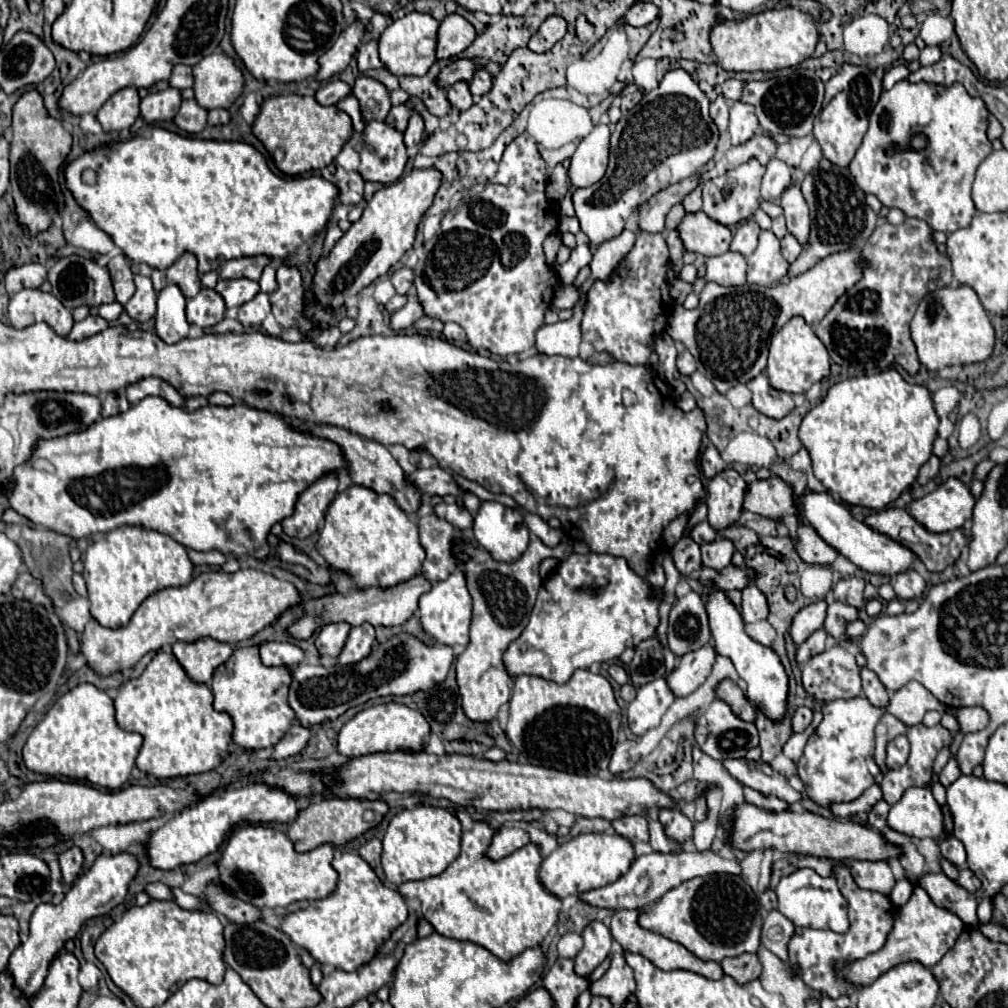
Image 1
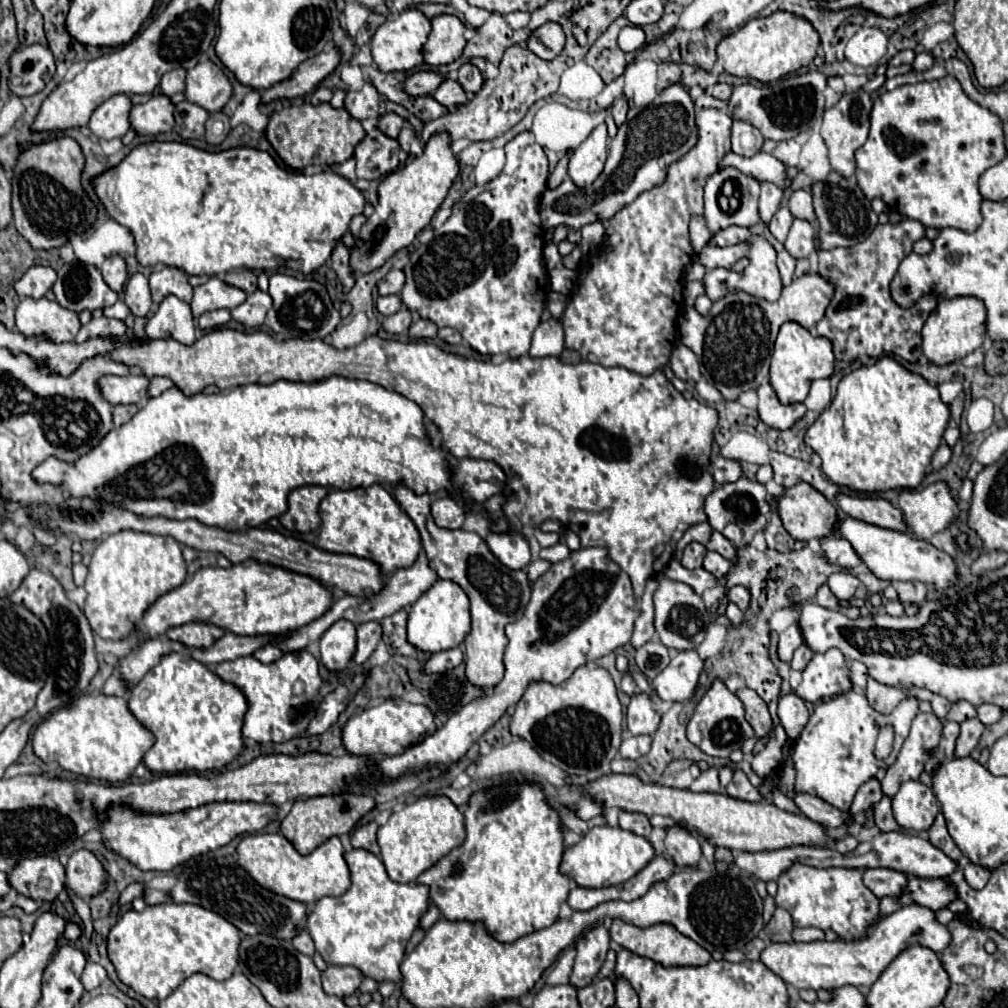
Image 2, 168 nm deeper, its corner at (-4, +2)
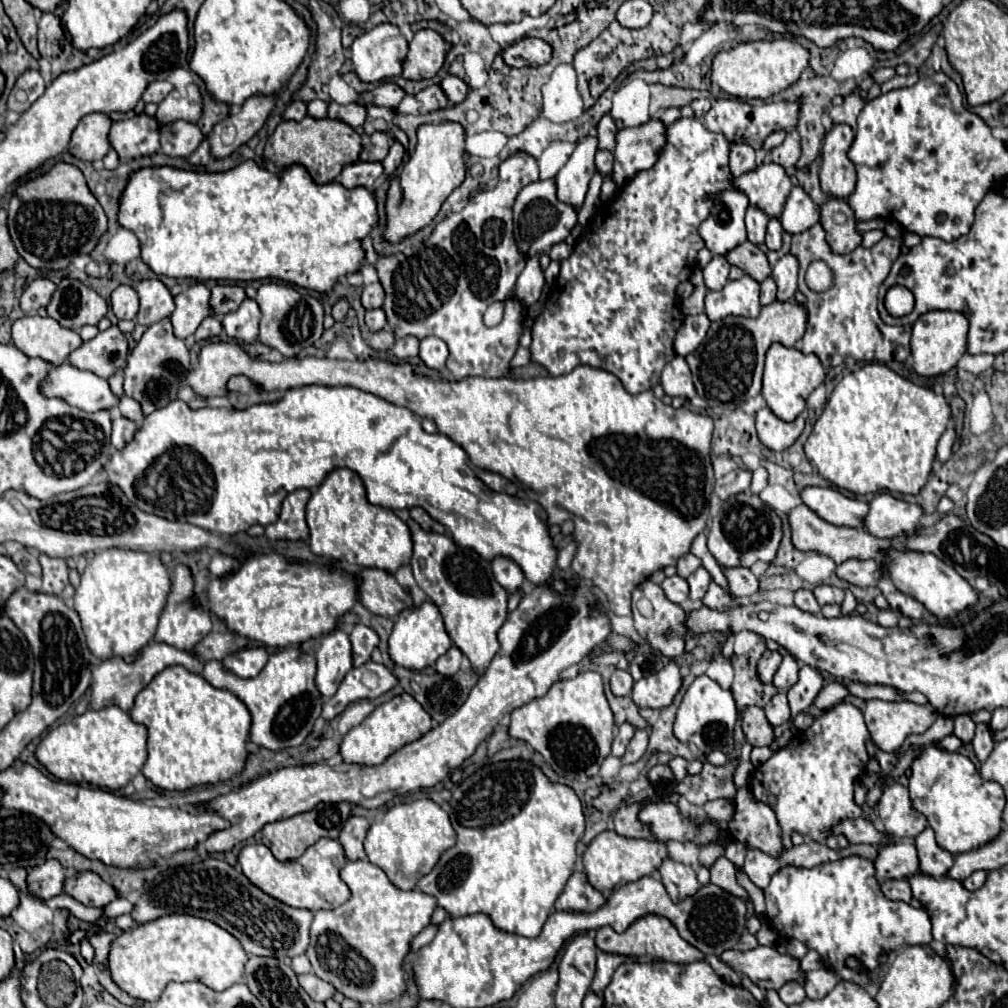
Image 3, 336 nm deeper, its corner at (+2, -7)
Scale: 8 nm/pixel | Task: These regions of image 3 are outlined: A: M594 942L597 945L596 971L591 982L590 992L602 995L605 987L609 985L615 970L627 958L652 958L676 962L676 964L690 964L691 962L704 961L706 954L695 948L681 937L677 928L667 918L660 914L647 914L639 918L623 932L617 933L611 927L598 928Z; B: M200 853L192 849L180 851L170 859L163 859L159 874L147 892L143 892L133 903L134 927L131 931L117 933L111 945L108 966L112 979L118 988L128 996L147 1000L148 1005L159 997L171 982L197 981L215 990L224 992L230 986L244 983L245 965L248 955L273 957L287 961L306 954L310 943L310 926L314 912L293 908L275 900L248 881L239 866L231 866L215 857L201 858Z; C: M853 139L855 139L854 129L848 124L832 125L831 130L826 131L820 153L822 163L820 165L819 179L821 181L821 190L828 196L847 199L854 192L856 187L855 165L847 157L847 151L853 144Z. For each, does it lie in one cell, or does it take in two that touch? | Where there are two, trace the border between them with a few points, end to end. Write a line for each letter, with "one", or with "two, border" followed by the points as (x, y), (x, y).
A: two, border (598, 951), (620, 953), (627, 957)
B: two, border (134, 925), (151, 921), (168, 913), (196, 915), (210, 919), (226, 929), (248, 954)
C: one

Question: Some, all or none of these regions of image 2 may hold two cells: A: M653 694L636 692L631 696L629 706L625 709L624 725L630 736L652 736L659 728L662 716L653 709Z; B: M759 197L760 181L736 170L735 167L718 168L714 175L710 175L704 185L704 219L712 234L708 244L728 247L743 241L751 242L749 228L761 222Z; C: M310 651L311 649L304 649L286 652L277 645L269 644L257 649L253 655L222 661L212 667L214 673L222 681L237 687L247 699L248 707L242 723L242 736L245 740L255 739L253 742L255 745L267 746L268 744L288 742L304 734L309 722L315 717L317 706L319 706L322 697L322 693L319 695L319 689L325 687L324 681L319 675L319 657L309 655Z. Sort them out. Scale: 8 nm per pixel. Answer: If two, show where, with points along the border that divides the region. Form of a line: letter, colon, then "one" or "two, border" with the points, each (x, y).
A: one
B: two, border (748, 228), (731, 225), (716, 230), (712, 234)
C: two, border (286, 652), (279, 658), (267, 663), (260, 662), (252, 656)

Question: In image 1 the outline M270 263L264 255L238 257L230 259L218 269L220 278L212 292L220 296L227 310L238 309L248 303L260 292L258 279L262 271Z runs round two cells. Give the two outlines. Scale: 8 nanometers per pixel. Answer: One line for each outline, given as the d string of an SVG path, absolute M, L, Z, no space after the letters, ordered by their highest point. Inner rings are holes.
M264 255L238 257L230 259L218 269L219 276L225 280L247 278L248 280L260 279L262 271L270 263L270 259Z
M219 278L217 285L212 288L212 292L220 296L227 310L231 310L231 307L236 310L243 303L251 301L260 292L260 288L256 280L248 280L247 278L225 280Z

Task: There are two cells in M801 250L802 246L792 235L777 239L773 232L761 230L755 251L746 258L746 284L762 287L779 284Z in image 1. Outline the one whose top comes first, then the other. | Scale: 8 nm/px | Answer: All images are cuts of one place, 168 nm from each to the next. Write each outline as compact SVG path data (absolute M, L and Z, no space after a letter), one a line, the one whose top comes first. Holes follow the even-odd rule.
M761 230L755 251L746 261L746 284L762 287L779 284L790 266L781 253L780 239L766 230Z
M790 234L780 239L780 247L784 261L787 261L788 264L794 264L794 261L799 257L802 250L799 241L796 241L795 237L792 237Z

